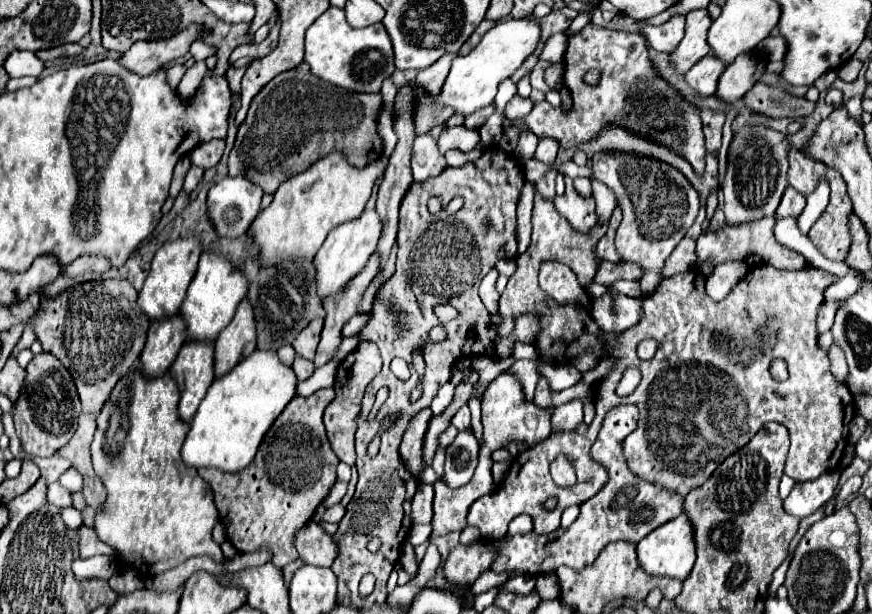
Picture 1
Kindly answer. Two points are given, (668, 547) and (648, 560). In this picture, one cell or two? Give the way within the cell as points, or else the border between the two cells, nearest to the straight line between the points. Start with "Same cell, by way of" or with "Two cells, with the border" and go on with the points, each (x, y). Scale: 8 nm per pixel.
Same cell, by way of (658, 554)

